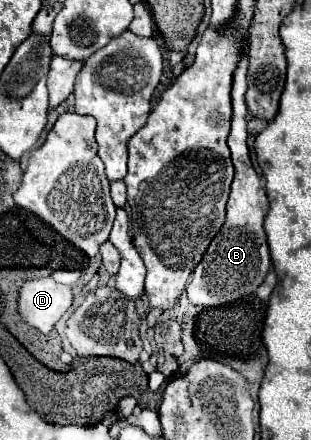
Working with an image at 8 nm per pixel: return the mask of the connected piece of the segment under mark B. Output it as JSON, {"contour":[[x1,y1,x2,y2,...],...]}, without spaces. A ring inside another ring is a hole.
{"contour":[[247,54,243,56,243,60,239,62,239,68,235,70,233,92,231,92,233,120,231,120,231,132,229,132,227,144,231,148,231,158,235,166,235,180,233,180,231,196,227,204,227,218,219,234,209,244,203,260,195,266,191,274,191,282,187,284,189,302,203,308,215,308,219,304,229,304,231,300,241,300,243,296,253,294,271,268,267,238,263,232,263,220,269,212,269,200,261,186,261,178,257,176,255,168,249,162,249,148,245,144,247,140,247,130,245,130,247,106,243,98,247,90,245,74,247,74]]}

